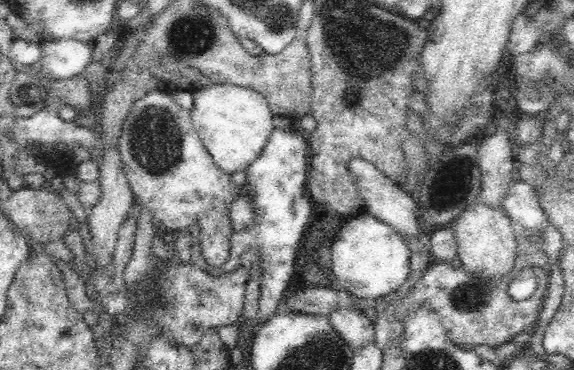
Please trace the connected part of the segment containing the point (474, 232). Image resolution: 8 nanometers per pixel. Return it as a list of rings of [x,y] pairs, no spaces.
[[[476,201],[468,206],[450,227],[456,235],[457,255],[461,260],[461,268],[466,269],[468,273],[476,273],[478,277],[495,281],[513,270],[520,254],[517,238],[514,235],[517,228],[502,209]]]

